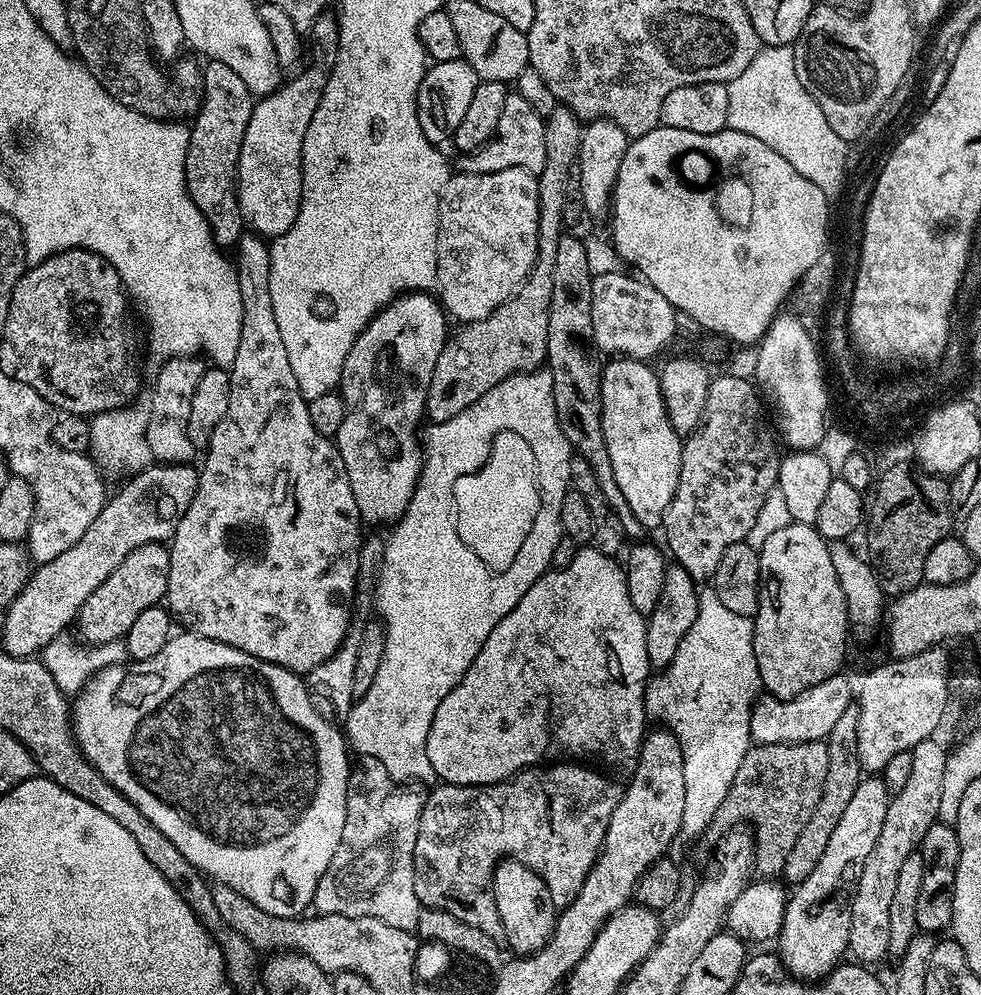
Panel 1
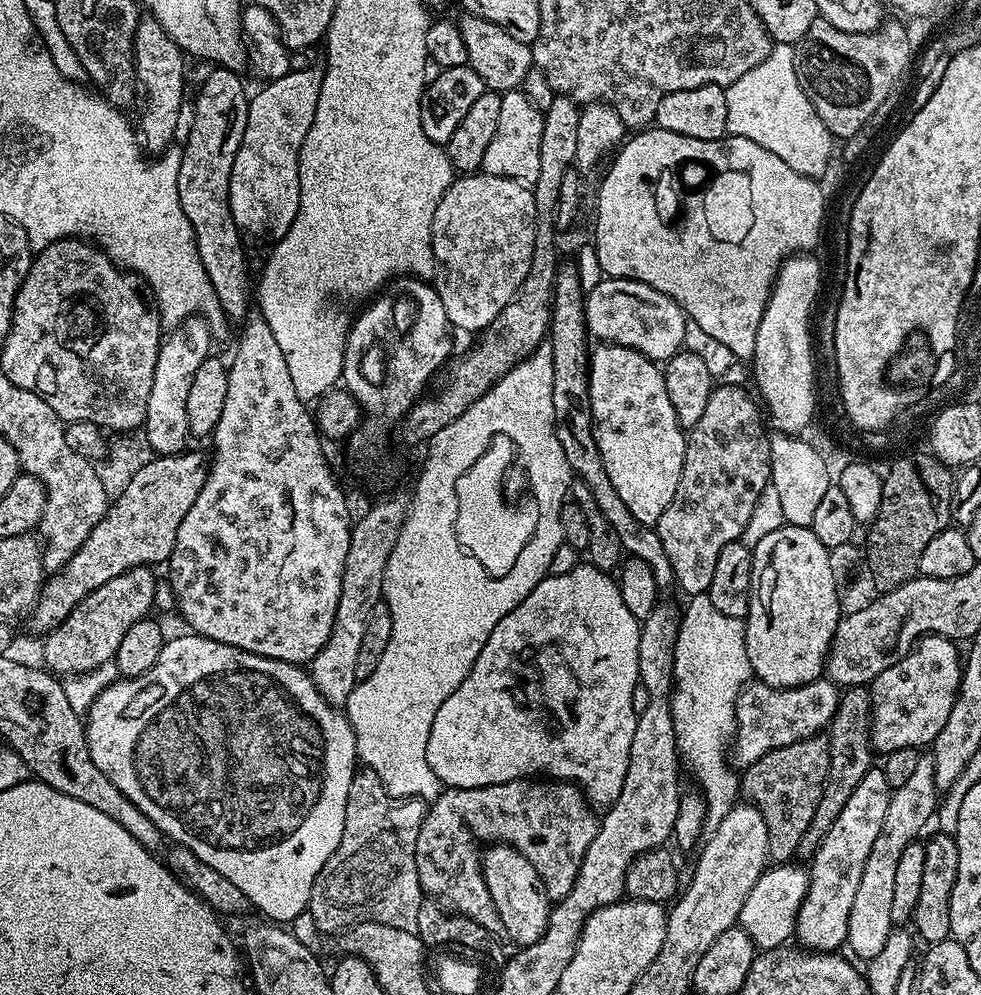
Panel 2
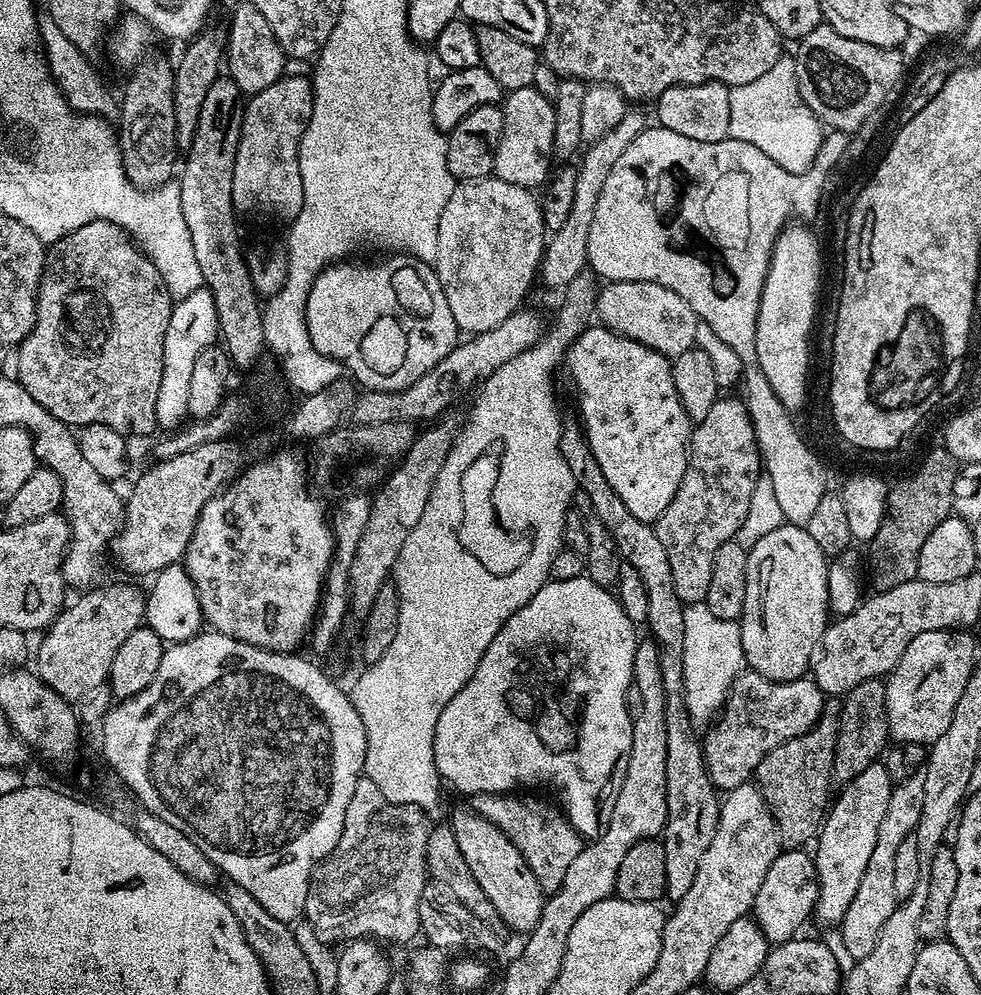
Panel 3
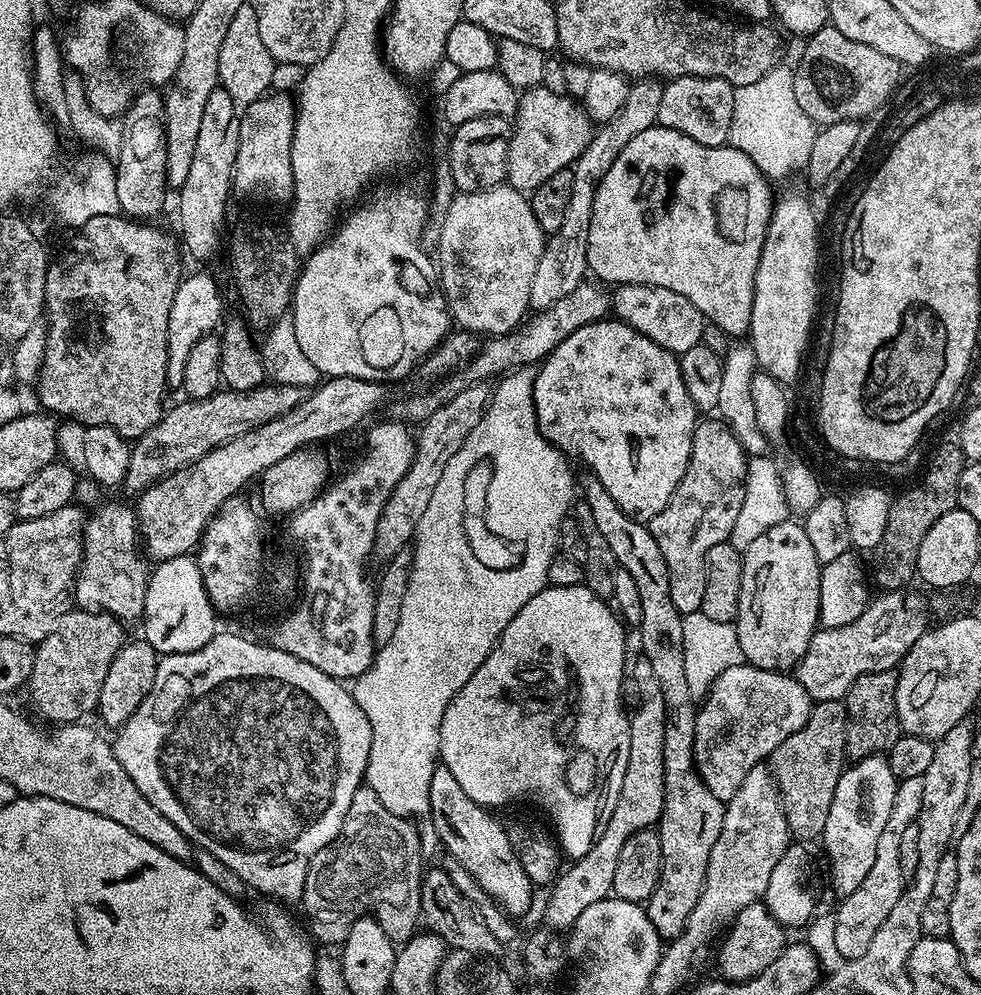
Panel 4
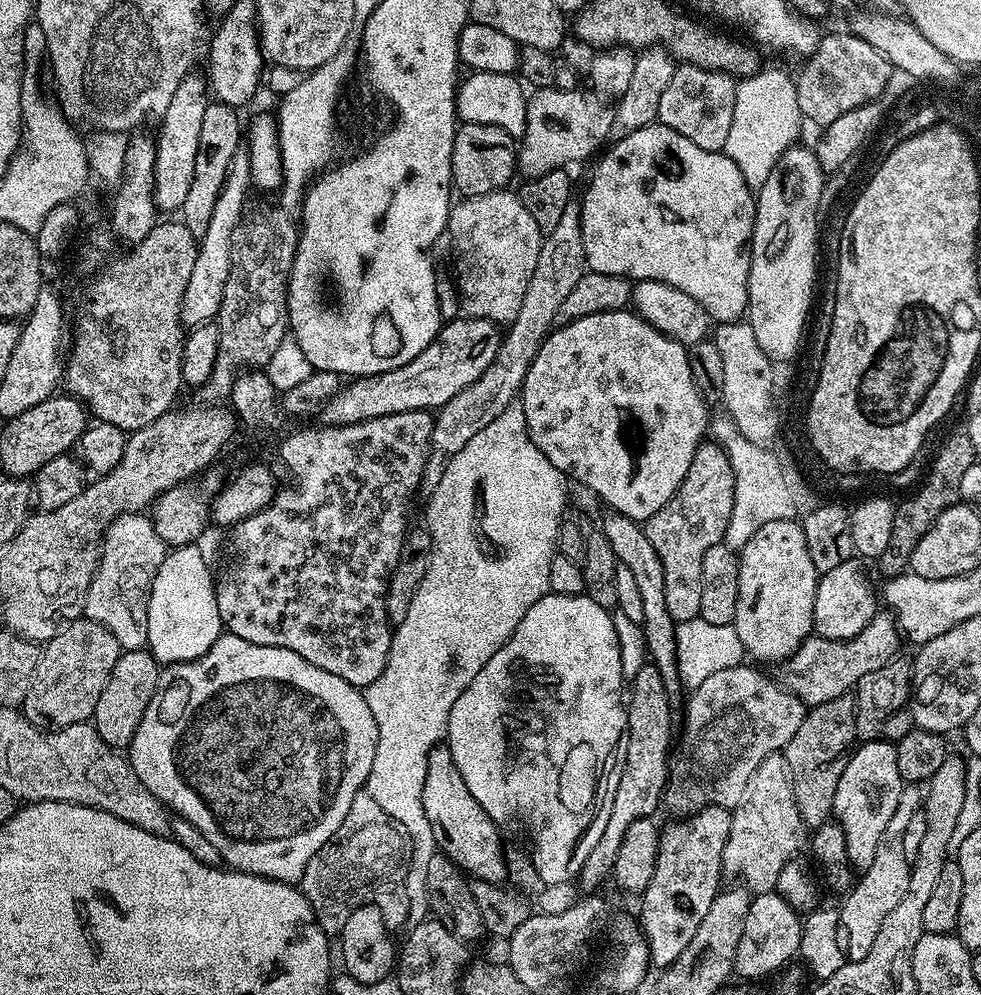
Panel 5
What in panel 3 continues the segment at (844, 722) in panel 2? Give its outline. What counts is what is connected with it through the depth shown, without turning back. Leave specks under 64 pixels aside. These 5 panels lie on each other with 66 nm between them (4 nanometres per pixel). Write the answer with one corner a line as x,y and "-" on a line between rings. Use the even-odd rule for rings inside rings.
867,680
858,682
854,690
850,690
840,700
840,725
838,726
838,742
834,750
834,766
832,779
843,786
862,774
866,766
877,763
883,757
884,749
889,747
888,719
886,718
886,690
884,680

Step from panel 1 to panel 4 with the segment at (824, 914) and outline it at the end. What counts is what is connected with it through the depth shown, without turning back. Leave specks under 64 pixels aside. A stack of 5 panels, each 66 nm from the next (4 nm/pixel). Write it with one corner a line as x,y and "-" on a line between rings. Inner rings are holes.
884,754
849,763
838,778
838,786
834,786
834,802
830,802
830,818
826,818
822,837
824,852
828,855
828,872
832,875
832,888
837,897
854,894
866,879
878,851
878,838
894,806
897,783
894,770
890,770
890,762

